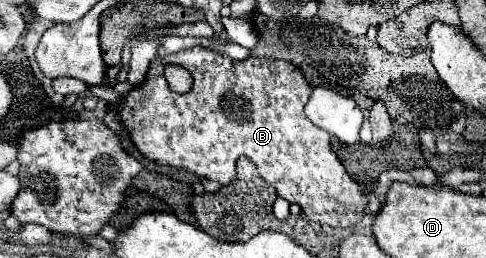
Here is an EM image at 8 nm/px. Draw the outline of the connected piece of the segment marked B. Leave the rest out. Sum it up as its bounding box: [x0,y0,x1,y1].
[118,47,368,229]

